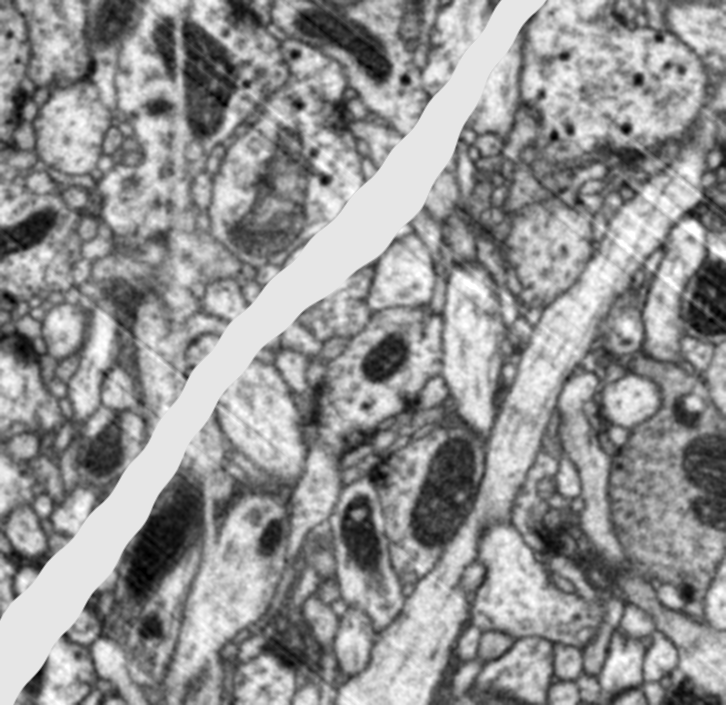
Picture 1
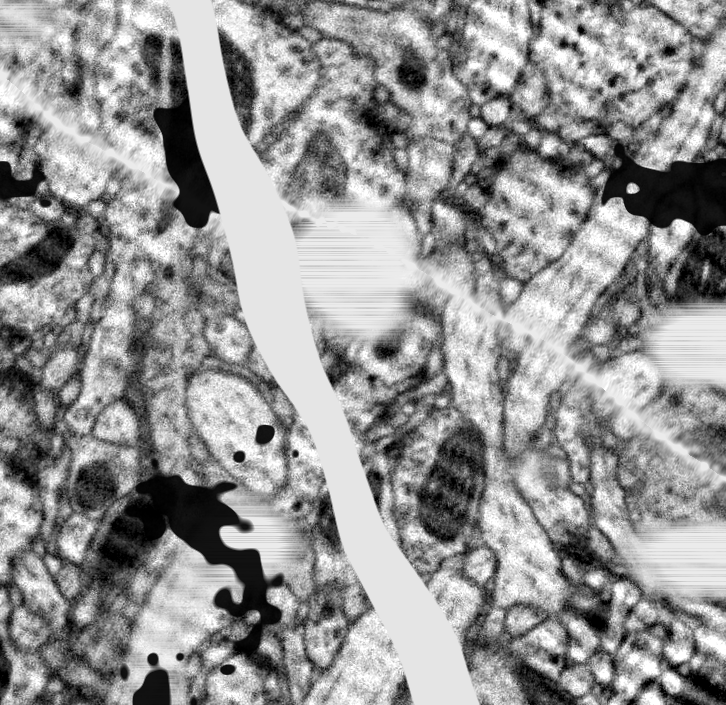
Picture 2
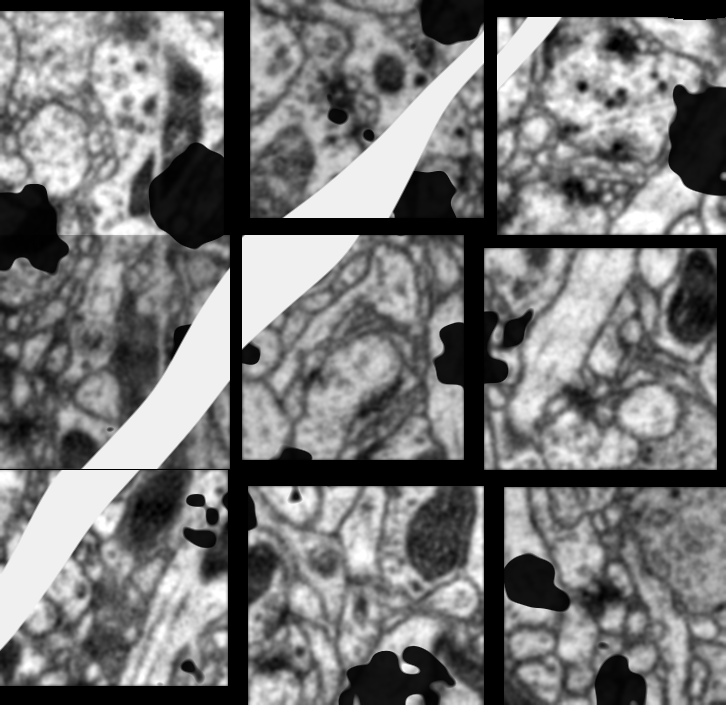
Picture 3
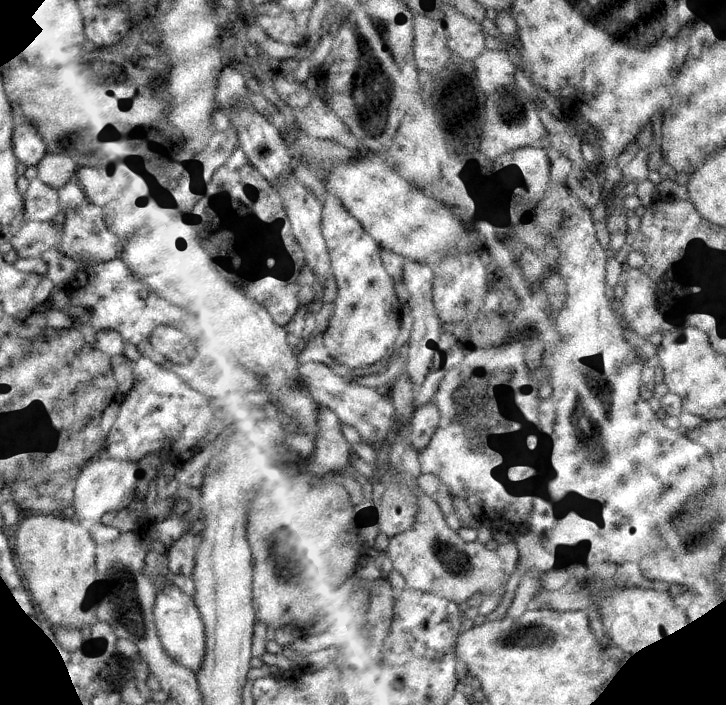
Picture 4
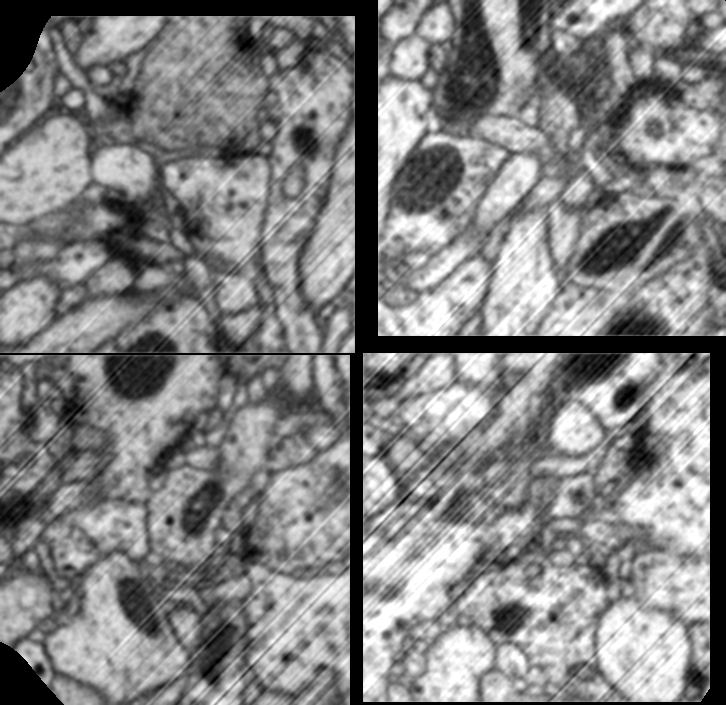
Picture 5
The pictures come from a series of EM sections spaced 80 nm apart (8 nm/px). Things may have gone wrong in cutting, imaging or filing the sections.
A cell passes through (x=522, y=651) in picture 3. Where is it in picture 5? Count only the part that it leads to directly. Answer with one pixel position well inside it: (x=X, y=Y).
(x=409, y=59)

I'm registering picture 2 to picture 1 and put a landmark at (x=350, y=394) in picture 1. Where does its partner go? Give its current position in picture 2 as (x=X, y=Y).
(x=360, y=377)

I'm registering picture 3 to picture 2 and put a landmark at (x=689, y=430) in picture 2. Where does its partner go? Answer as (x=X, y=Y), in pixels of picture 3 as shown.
(x=703, y=465)

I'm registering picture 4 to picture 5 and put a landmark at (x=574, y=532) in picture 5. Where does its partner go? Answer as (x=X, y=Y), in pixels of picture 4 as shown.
(x=616, y=205)

